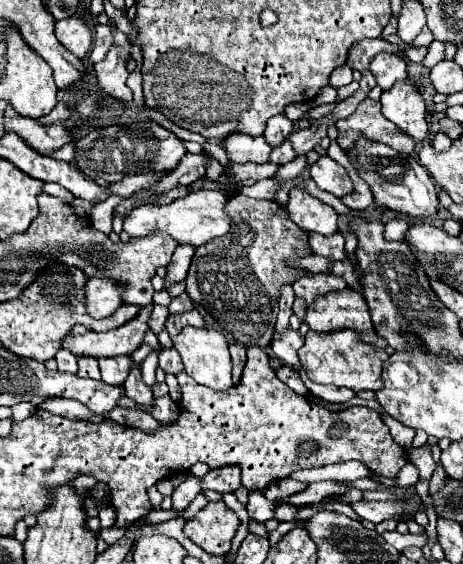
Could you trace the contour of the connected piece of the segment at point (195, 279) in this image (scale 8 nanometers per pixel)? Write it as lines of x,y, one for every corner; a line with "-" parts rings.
232,194
228,196
224,212
232,222
230,232
196,250
186,278
186,294
206,318
208,328
230,334
242,346
266,348
272,342
282,286
310,276
308,270
286,264
286,260
300,260
312,254
308,234
290,222
284,206
272,200

